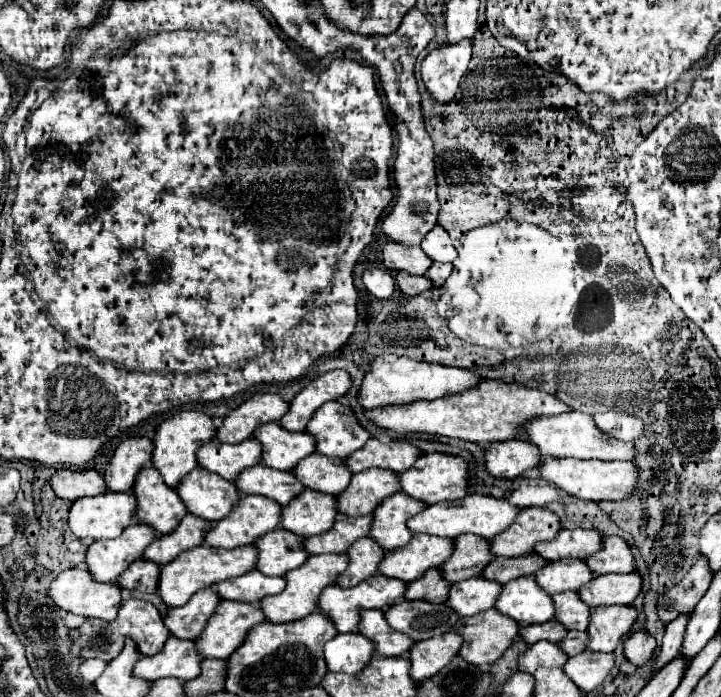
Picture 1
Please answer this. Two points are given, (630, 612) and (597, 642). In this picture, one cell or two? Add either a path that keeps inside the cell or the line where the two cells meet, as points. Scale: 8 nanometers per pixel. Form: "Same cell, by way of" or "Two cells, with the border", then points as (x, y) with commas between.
Same cell, by way of (614, 631)

